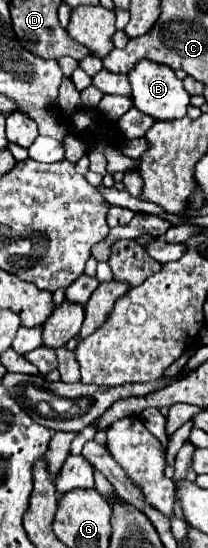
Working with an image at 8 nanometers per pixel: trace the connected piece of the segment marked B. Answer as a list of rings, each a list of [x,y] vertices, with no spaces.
[[[141,60],[137,62],[137,66],[129,72],[129,80],[131,80],[131,88],[133,88],[133,106],[151,116],[153,120],[177,120],[183,118],[187,114],[187,106],[189,106],[189,94],[183,88],[183,82],[175,76],[175,72],[169,66],[157,64],[157,62],[149,62],[149,60]]]

